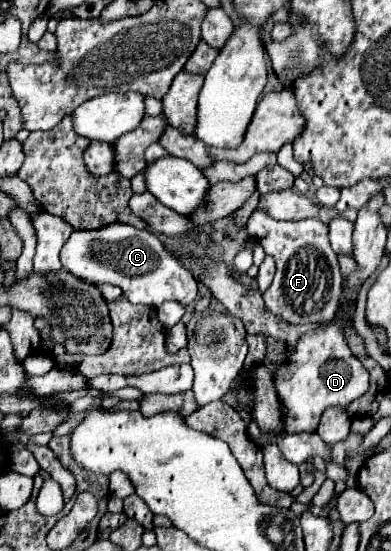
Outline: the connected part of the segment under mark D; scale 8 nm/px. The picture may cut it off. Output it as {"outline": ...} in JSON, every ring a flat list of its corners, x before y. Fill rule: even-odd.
{"outline":[[334,321,318,331,306,333,300,337,294,353,286,361,284,367,280,367,276,379,276,391,278,397,288,407,288,419,286,419,286,431,316,431,320,415,326,407,346,407,350,401,358,399,368,391,370,375,362,367,362,363,350,353,342,327]]}

